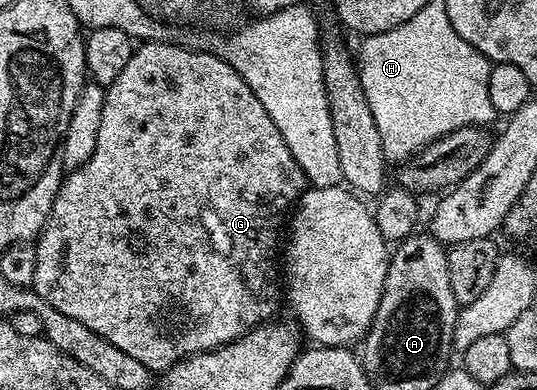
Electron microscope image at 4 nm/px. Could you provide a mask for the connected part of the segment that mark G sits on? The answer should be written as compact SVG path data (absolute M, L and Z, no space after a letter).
M162 42L140 43L127 60L123 72L119 72L106 89L103 124L99 124L99 141L95 143L91 160L64 175L45 228L35 242L37 267L32 288L52 308L79 320L91 332L105 338L120 351L127 352L132 359L139 360L149 371L167 371L190 354L202 354L239 340L248 330L265 325L276 315L273 313L281 298L283 302L283 286L277 283L279 247L283 242L281 225L284 222L286 225L287 215L306 189L305 173L303 168L299 168L295 156L291 156L287 140L279 136L275 120L267 116L267 108L259 104L255 92L247 88L243 76L239 76L231 64L202 50L188 50Z

